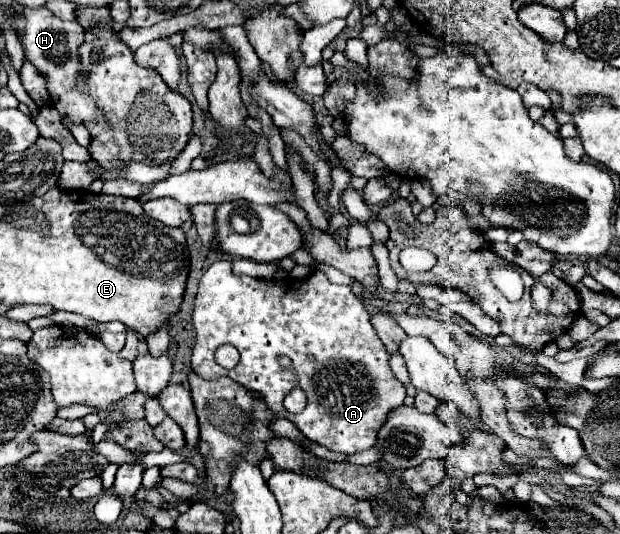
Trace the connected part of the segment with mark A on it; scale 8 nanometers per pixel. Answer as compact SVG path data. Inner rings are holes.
M230 260L214 262L198 284L198 294L194 300L192 326L196 330L196 342L192 348L192 370L200 372L204 378L228 376L244 388L256 392L268 406L270 412L288 418L298 430L312 442L342 454L354 454L368 450L376 444L378 428L386 420L386 412L396 408L406 398L404 384L396 380L388 366L388 350L380 344L374 328L370 328L370 314L362 300L352 292L350 286L332 284L324 272L316 270L308 278L280 278L262 280L250 276L236 276L230 272ZM222 344L232 344L240 352L240 362L236 368L222 368L214 352ZM286 354L292 360L292 370L278 364L278 356ZM306 354L312 354L316 362L308 362ZM298 384L306 392L306 408L300 414L290 414L284 410L282 400Z

